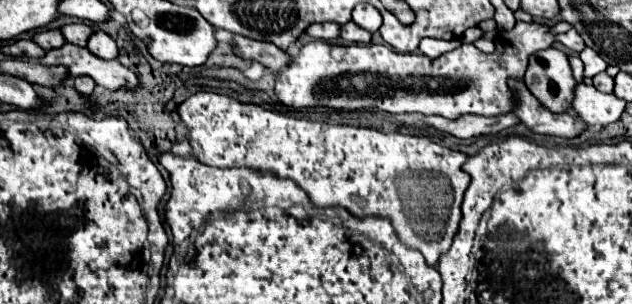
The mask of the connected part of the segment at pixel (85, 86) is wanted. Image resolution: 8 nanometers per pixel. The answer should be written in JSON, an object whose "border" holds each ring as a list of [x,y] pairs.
{"border":[[[81,75],[81,77],[75,77],[75,89],[81,93],[81,95],[91,95],[93,93],[93,89],[95,89],[95,83],[93,83],[93,79],[91,77],[87,77],[87,75]]]}

